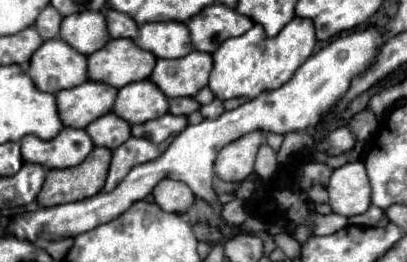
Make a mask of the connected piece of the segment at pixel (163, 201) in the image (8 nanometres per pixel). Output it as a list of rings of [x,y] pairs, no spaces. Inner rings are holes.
[[[163,179],[153,189],[153,197],[155,197],[155,203],[163,211],[177,213],[177,215],[185,215],[191,209],[191,205],[195,203],[193,191],[185,183],[171,181],[171,179]]]

